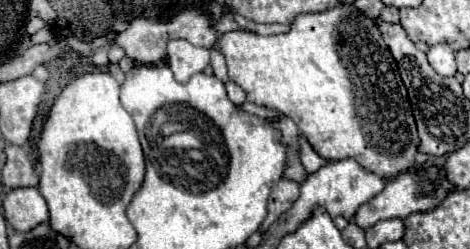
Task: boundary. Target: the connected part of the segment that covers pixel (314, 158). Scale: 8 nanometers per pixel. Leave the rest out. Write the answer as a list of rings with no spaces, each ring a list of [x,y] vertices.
[[[301,136],[301,162],[303,162],[303,166],[305,166],[305,170],[309,172],[309,174],[313,174],[315,170],[319,170],[323,164],[327,164],[327,160],[323,160],[313,148],[311,148],[311,144],[305,140],[305,136]]]

